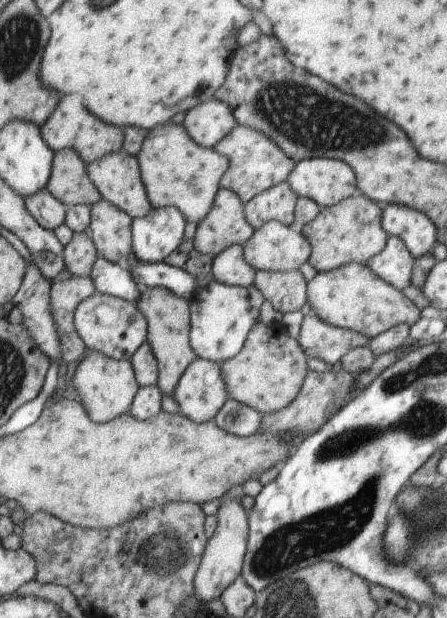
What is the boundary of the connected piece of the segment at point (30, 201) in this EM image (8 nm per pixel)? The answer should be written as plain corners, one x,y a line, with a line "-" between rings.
48,188
38,192
36,196
25,198
27,208
34,219
44,229
55,231
66,222
66,214
69,211
57,197
54,197

